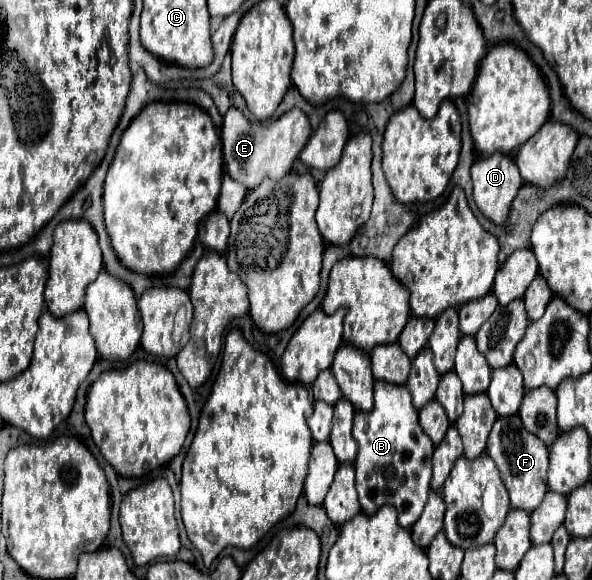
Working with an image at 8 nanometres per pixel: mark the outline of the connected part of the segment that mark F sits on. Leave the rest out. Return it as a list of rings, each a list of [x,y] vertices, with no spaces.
[[[510,415],[510,417],[498,417],[496,423],[492,425],[486,453],[494,459],[496,467],[500,469],[500,475],[510,493],[512,509],[524,509],[526,513],[532,513],[548,491],[546,485],[548,447],[542,441],[536,441],[536,437],[532,437],[532,433],[528,433],[528,429],[520,425],[518,415]]]

